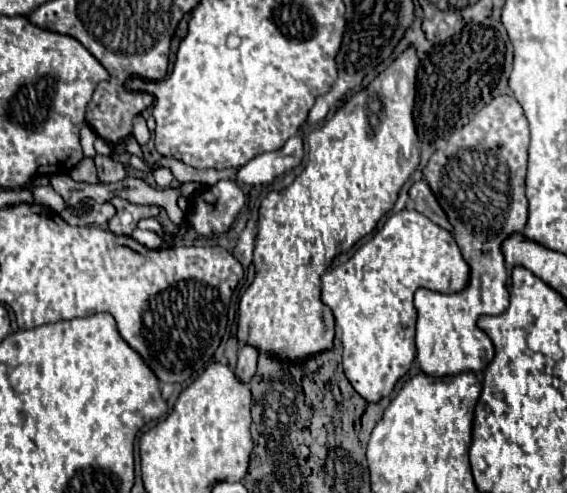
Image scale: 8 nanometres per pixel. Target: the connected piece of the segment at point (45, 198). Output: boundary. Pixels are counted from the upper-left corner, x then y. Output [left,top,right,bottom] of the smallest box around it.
[33,185,65,213]

